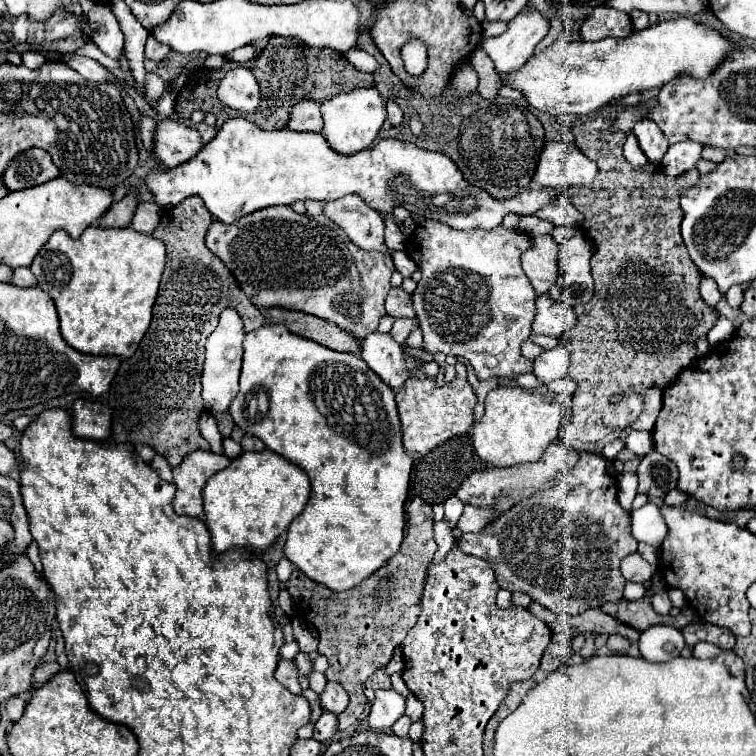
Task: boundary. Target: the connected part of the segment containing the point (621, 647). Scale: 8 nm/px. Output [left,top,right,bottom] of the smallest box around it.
[607,634,631,654]

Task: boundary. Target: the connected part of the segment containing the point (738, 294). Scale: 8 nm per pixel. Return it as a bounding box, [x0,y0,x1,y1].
[725,286,745,310]

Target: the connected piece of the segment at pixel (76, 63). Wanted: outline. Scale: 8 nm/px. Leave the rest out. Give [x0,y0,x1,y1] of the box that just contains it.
[63,52,115,82]

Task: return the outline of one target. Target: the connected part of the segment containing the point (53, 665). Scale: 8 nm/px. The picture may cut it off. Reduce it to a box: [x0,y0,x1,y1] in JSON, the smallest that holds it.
[33,662,61,684]

